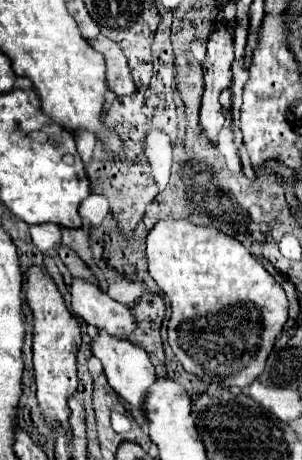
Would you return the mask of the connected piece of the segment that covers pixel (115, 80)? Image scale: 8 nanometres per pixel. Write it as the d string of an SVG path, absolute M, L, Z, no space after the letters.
M98 34L94 40L90 40L90 46L96 48L98 52L102 52L106 58L106 80L108 80L110 90L116 92L118 96L132 94L136 90L136 86L132 82L126 56L122 54L120 46L102 34Z

